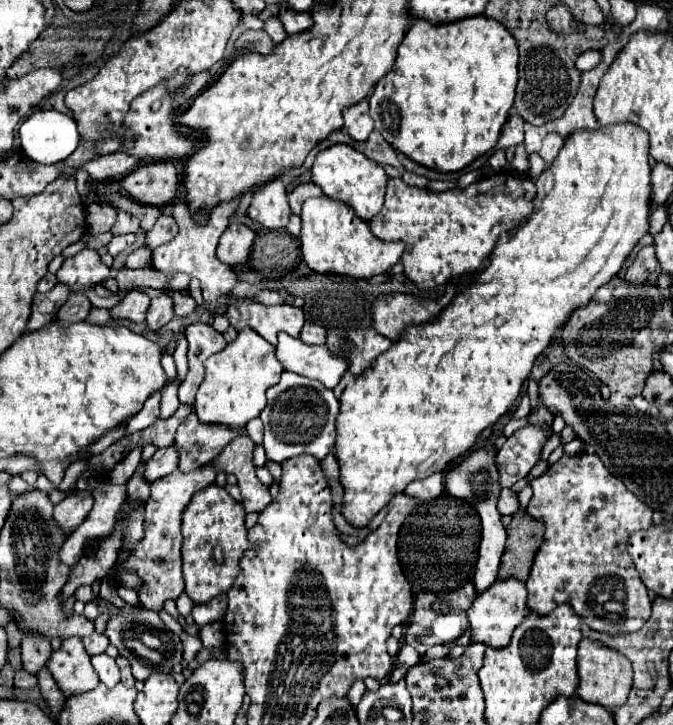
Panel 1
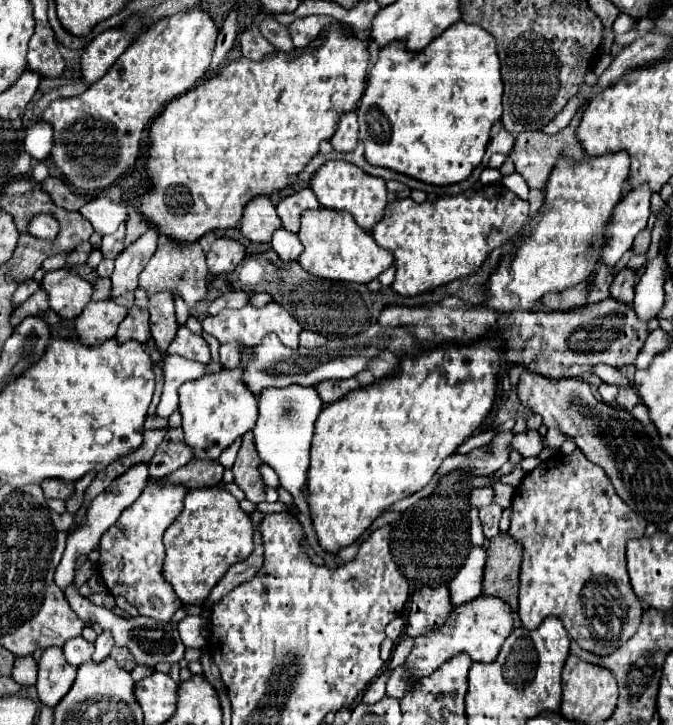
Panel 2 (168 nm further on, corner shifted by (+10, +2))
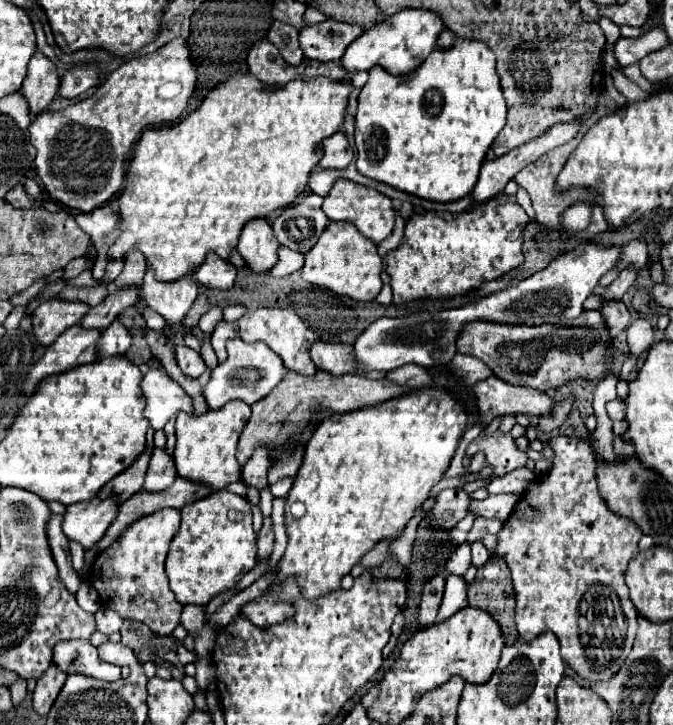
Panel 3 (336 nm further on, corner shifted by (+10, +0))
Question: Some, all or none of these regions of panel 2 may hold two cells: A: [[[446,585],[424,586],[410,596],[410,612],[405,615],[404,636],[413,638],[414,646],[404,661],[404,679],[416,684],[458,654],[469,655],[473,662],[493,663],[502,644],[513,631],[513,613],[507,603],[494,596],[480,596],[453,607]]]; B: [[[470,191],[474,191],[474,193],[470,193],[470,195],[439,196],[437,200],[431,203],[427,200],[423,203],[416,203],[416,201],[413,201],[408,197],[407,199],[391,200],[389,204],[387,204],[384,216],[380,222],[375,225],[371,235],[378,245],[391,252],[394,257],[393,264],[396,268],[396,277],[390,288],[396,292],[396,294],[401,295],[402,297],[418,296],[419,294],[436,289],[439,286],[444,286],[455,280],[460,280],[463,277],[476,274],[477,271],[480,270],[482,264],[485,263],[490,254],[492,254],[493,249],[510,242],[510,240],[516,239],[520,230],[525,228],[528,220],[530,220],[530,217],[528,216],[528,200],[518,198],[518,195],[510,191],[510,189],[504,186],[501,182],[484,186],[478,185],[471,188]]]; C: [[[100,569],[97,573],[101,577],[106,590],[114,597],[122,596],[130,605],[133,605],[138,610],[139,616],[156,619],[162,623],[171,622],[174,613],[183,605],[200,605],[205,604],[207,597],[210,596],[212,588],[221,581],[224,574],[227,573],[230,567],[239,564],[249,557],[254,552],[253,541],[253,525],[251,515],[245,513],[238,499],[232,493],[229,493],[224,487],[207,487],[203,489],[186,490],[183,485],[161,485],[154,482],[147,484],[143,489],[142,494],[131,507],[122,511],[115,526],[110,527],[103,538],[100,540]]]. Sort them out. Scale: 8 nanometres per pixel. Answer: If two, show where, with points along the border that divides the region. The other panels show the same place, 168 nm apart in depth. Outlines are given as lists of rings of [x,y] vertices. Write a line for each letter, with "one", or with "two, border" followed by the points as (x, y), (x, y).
A: two, border (453, 607), (446, 620), (437, 629), (429, 630), (413, 638)
B: one
C: two, border (187, 490), (183, 496), (181, 510), (162, 536), (162, 575), (183, 604)

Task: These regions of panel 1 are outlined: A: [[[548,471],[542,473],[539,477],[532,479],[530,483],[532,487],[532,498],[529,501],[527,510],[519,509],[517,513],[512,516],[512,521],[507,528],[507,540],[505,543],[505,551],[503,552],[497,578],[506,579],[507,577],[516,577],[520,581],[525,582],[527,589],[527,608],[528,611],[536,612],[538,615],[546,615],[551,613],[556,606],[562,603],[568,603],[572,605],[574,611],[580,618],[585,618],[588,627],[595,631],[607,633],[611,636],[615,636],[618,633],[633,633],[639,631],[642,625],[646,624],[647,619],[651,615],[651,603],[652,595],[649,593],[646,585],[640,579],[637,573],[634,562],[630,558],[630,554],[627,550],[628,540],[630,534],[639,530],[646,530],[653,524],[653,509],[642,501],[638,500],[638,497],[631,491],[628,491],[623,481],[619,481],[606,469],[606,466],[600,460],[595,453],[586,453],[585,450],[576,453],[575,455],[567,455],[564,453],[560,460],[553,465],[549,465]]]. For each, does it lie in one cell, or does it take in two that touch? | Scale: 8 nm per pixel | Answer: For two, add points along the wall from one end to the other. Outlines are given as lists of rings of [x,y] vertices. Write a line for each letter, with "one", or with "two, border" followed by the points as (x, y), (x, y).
A: two, border (527, 510), (531, 516), (544, 522), (544, 530), (541, 545), (534, 553), (525, 582)

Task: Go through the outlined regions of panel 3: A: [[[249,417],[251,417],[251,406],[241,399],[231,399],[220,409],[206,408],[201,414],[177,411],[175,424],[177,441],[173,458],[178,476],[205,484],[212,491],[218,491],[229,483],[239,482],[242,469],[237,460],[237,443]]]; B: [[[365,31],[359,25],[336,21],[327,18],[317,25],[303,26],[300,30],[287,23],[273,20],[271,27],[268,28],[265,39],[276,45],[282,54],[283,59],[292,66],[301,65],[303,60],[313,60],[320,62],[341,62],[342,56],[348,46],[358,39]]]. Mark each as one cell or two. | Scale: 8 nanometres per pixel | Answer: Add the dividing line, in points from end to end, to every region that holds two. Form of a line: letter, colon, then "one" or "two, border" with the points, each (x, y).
A: one
B: two, border (299, 30), (298, 43), (306, 58)

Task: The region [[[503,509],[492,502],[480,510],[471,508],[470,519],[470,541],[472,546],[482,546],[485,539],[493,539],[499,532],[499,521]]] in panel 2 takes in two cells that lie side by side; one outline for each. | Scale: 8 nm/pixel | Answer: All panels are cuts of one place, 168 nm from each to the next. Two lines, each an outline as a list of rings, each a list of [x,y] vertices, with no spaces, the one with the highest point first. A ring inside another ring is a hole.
[[[492,502],[492,504],[482,507],[479,510],[479,518],[483,527],[484,538],[491,540],[499,532],[499,521],[502,517],[503,509]]]
[[[471,508],[469,510],[470,519],[470,541],[472,546],[482,546],[485,538],[483,534],[483,527],[479,518],[479,510]]]

